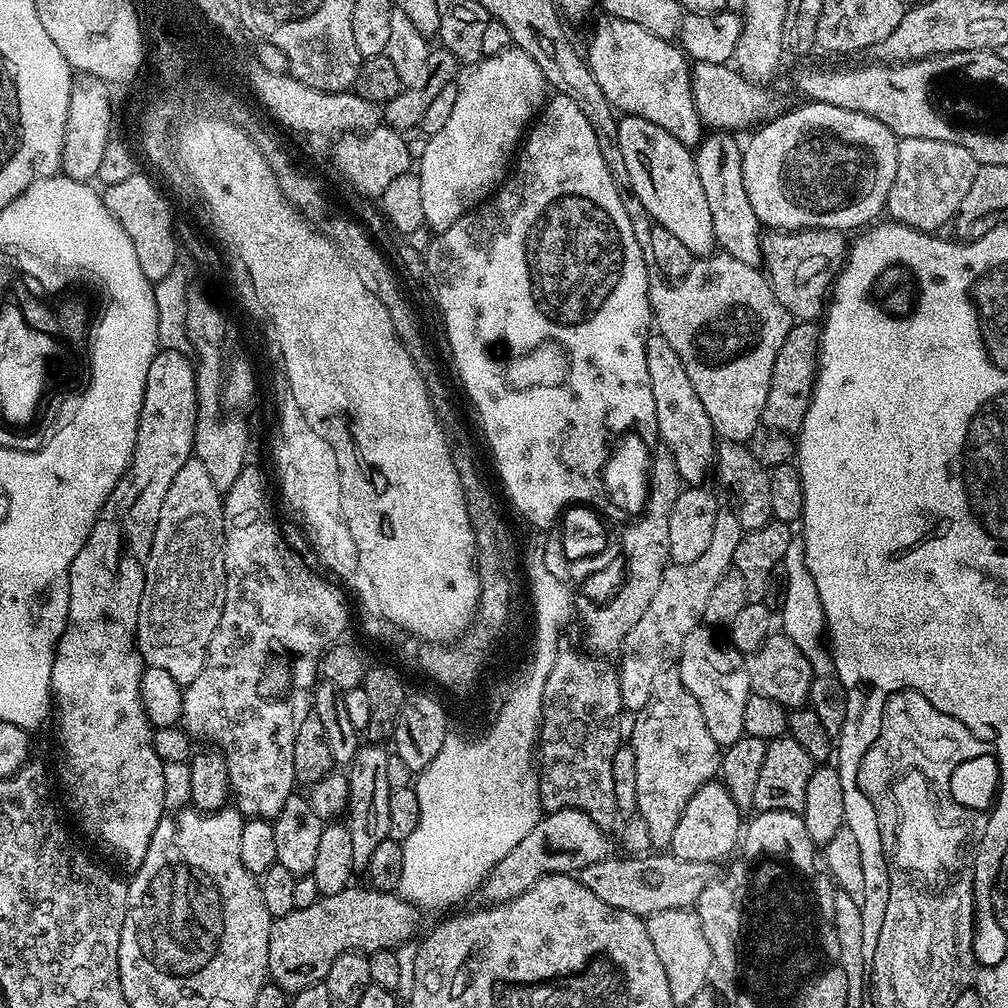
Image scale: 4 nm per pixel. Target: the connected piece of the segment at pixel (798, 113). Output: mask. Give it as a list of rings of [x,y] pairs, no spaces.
[[[815,102],[802,104],[801,108],[789,107],[782,115],[757,127],[748,144],[746,140],[743,145],[742,182],[746,182],[754,214],[765,229],[786,232],[797,232],[800,228],[860,230],[871,225],[887,206],[887,195],[898,169],[898,137],[878,118],[858,110]]]

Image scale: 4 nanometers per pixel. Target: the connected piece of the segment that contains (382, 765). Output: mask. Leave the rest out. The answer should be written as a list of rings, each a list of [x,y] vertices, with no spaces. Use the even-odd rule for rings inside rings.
[[[365,743],[354,754],[351,764],[347,765],[346,775],[348,777],[348,806],[346,809],[346,823],[350,830],[350,847],[351,853],[354,854],[354,869],[367,869],[371,855],[383,840],[388,839],[388,831],[390,830],[390,794],[392,787],[390,782],[386,782],[386,762],[388,761],[390,752],[387,747],[381,746],[379,743]]]

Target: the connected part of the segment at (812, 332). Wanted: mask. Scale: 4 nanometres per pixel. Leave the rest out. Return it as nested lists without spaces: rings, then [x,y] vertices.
[[[812,322],[793,323],[792,329],[786,334],[786,342],[782,342],[782,350],[778,350],[778,358],[774,358],[774,370],[770,374],[770,394],[766,394],[766,406],[762,410],[761,425],[769,428],[772,434],[796,434],[808,409],[812,395],[812,386],[818,367],[818,349],[820,347],[820,328]]]

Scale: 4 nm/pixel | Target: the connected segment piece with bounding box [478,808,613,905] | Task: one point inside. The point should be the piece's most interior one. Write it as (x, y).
(563, 842)

